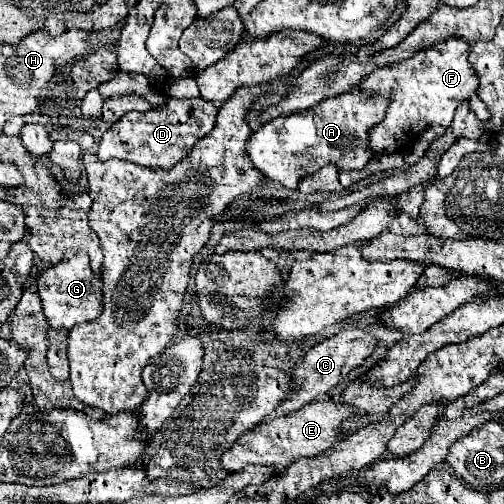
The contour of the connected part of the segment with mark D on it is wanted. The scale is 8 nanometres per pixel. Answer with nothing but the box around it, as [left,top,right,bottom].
[97,98,217,170]

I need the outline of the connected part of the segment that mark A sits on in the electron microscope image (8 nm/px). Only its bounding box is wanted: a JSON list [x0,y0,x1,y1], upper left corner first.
[247,90,391,190]

